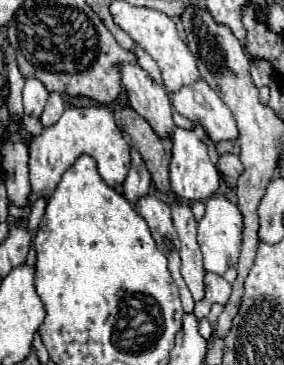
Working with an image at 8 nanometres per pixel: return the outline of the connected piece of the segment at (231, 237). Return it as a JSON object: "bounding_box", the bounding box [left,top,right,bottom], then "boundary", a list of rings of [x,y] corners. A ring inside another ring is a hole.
{"bounding_box":[198,193,244,275],"boundary":[[[214,193],[206,201],[206,213],[204,213],[202,221],[198,223],[198,245],[204,253],[204,269],[206,271],[224,275],[232,265],[238,263],[240,243],[242,243],[242,227],[244,227],[242,213],[236,203],[226,199],[226,195]]]}

